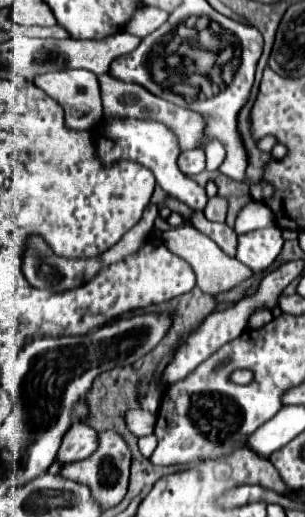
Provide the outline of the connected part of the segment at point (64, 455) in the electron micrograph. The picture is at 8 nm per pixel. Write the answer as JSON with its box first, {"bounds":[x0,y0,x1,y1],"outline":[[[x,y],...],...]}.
{"bounds":[57,422,99,464],"outline":[[[83,422],[71,424],[71,430],[67,430],[67,436],[63,434],[63,442],[61,442],[57,460],[61,464],[79,462],[79,460],[87,458],[89,454],[93,454],[97,444],[99,444],[99,440],[91,426],[83,424]]]}

